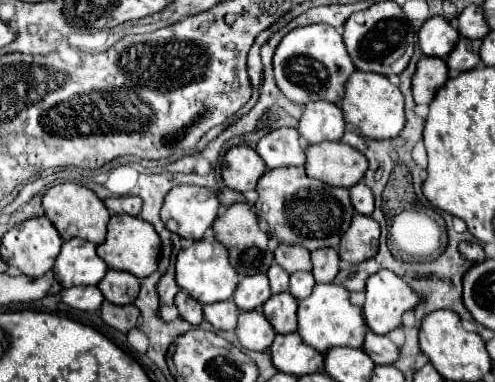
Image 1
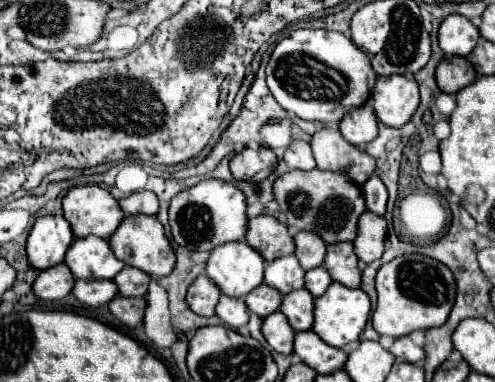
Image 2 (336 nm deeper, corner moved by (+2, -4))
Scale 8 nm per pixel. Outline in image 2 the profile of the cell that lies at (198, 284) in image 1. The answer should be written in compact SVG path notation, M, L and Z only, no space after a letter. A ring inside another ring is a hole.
M226 243L214 247L206 261L206 275L218 285L220 293L244 297L262 283L264 259L248 243Z

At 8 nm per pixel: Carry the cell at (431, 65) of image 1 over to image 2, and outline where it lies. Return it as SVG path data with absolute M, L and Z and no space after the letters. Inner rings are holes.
M444 57L436 67L436 83L442 93L458 93L476 79L474 67L466 57Z

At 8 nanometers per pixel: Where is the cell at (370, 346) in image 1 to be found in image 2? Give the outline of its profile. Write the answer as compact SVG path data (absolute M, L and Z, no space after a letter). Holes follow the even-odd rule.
M400 337L392 343L392 347L388 349L398 361L406 361L406 363L422 363L424 361L424 351L420 347L416 347L410 337Z

